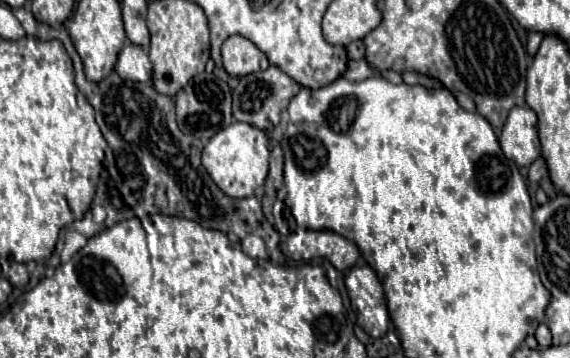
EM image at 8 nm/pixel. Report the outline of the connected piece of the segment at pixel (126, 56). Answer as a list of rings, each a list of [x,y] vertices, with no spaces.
[[[125,43],[125,47],[119,53],[115,71],[127,79],[127,81],[149,81],[151,73],[153,73],[153,65],[149,61],[149,55],[143,47],[133,45],[133,43]]]

